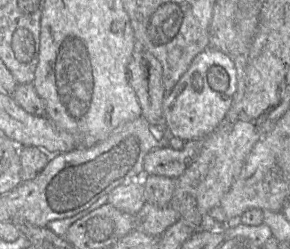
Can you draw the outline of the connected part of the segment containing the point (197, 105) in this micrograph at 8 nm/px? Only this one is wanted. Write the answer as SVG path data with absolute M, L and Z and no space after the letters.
M208 47L199 53L178 82L167 91L162 103L163 123L171 136L178 136L184 141L194 138L205 138L224 118L231 107L234 94L237 90L237 70L234 60L226 53Z

